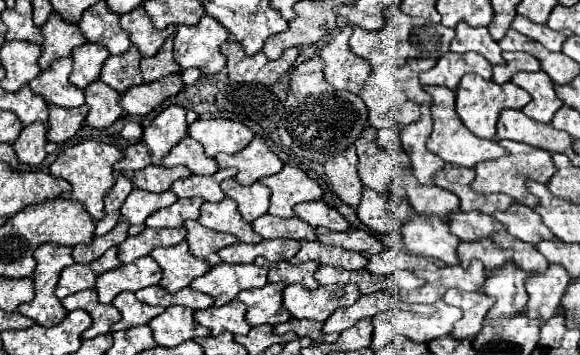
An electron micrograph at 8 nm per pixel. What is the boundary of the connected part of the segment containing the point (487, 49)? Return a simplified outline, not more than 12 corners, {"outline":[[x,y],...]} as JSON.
{"outline":[[457,24],[451,52],[479,52],[503,64],[499,44],[487,28]]}

